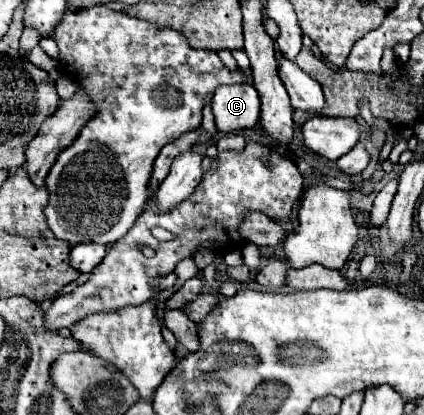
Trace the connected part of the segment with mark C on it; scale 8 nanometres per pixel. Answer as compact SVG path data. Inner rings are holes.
M249 82L219 86L213 96L211 108L219 132L233 134L239 130L247 130L257 124L259 94Z

